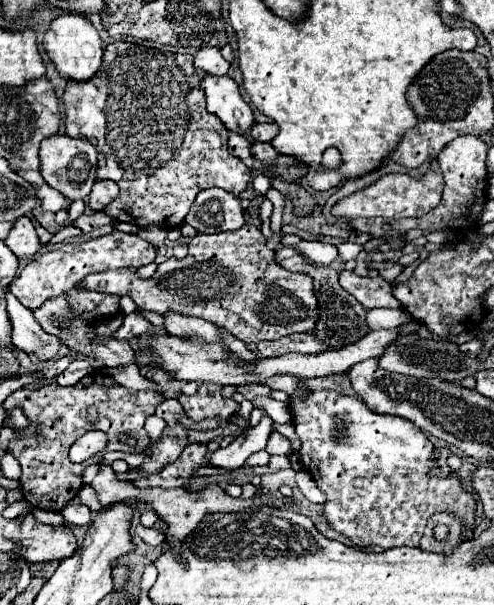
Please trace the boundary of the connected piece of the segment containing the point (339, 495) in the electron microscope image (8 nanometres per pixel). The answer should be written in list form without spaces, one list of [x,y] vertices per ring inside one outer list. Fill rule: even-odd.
[[[313,391],[305,401],[289,401],[289,409],[295,421],[297,437],[301,439],[299,463],[327,495],[327,501],[321,505],[323,517],[331,529],[349,537],[355,547],[417,547],[433,513],[451,513],[459,517],[463,527],[463,541],[473,537],[473,495],[463,487],[457,473],[449,473],[447,477],[431,475],[431,469],[435,467],[433,443],[411,421],[393,415],[373,415],[361,405],[359,399],[337,395],[335,391]]]

